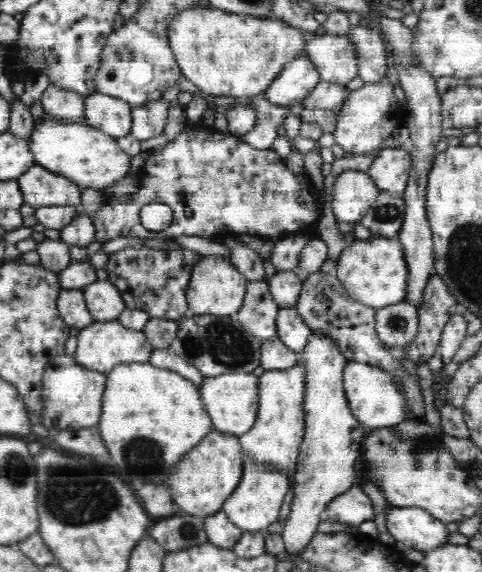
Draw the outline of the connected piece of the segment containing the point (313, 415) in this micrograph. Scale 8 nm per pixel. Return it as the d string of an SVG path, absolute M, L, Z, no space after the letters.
M314 331L308 345L299 352L299 360L305 370L305 435L296 462L291 510L281 534L285 551L291 556L303 554L318 532L324 509L335 497L350 490L366 430L348 406L343 387L344 366L348 360L340 351L339 344L322 331Z

